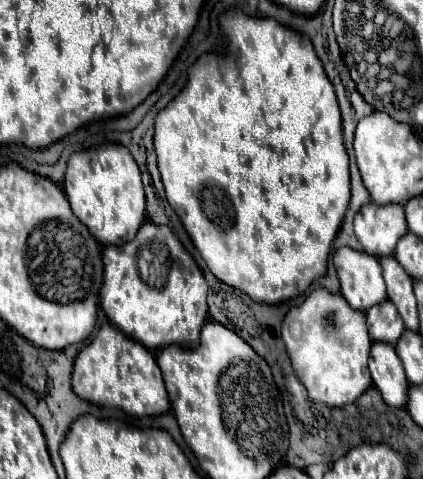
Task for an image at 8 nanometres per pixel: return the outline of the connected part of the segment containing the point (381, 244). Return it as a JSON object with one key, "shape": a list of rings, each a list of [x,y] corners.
{"shape":[[[363,205],[355,215],[355,235],[363,249],[375,257],[393,255],[397,241],[407,233],[401,205]]]}

